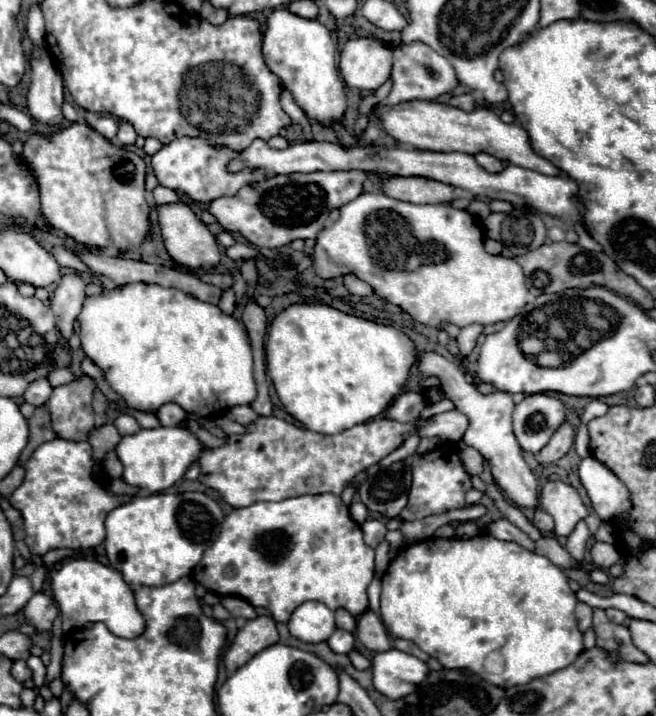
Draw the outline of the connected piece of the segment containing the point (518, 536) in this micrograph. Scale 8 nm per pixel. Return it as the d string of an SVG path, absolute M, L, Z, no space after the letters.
M500 518L500 520L496 520L496 522L490 522L490 524L486 526L486 532L492 534L494 538L512 540L512 542L528 548L528 550L534 550L534 542L532 542L520 528L516 528L512 522L508 522L506 518Z

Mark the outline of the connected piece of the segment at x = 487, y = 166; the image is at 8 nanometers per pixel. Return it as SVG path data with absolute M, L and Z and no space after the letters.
M478 152L478 154L474 154L474 158L476 158L476 162L478 162L484 170L488 170L488 172L500 172L500 170L504 170L502 162L500 162L498 158L486 154L486 152Z

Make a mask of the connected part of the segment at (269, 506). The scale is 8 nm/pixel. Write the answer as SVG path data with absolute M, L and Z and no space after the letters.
M316 494L316 496L300 496L300 498L288 498L282 502L256 502L252 506L246 508L236 508L232 510L224 522L222 522L222 532L218 536L218 540L204 552L200 564L194 568L194 578L196 582L200 582L206 590L218 594L218 596L240 596L244 600L248 600L252 606L262 606L268 608L274 616L276 622L286 622L292 614L292 610L296 610L296 606L300 606L300 602L306 600L318 600L324 602L330 610L336 608L346 608L352 616L360 616L362 612L368 610L368 594L366 588L370 584L374 576L374 548L370 548L364 538L362 538L362 530L360 524L356 524L350 514L348 514L348 506L344 506L344 502L340 500L340 496L336 494Z

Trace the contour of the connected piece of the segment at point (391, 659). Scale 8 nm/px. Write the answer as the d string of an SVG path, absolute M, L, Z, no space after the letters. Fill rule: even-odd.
M390 648L378 652L372 660L372 682L374 688L388 698L404 698L416 690L428 676L430 668L426 662Z

